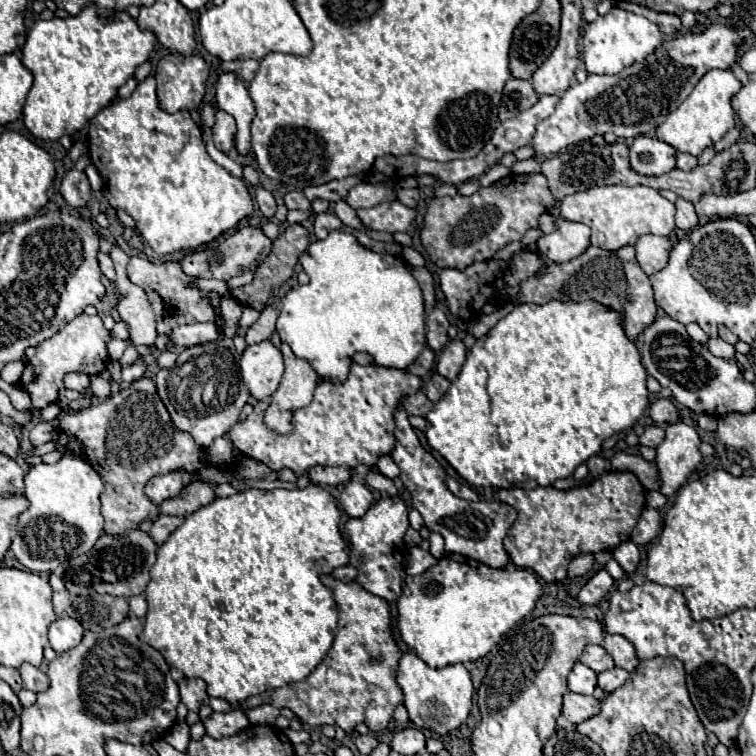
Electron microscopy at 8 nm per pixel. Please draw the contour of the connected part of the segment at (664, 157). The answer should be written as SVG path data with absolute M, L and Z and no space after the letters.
M638 136L630 144L630 168L640 176L660 176L676 166L676 150L650 136Z

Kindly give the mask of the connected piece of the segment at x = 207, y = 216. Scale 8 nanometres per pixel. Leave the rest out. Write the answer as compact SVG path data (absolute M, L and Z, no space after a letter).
M148 76L146 80L142 80L138 84L138 88L132 92L130 98L120 98L116 102L112 102L110 106L106 106L98 116L94 116L94 120L90 120L90 126L88 126L88 154L90 154L90 160L92 164L96 166L96 170L100 172L102 180L104 180L104 196L108 198L108 202L114 206L114 208L122 208L126 210L134 222L136 222L136 230L138 234L144 238L144 242L160 256L164 254L174 254L174 252L180 252L180 250L192 250L192 248L198 248L202 244L208 244L212 242L214 238L218 238L222 232L234 228L242 218L246 218L252 210L254 210L254 204L252 204L252 198L250 198L250 192L244 184L244 180L240 178L234 178L230 176L222 166L218 166L206 152L206 146L202 142L202 132L200 128L196 126L196 122L192 120L190 112L176 112L176 114L166 114L160 110L158 106L158 98L156 98L156 82L154 82L154 76Z

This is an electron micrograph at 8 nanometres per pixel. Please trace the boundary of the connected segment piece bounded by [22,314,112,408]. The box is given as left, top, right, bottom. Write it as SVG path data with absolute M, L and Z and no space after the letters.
M82 314L68 322L58 334L44 340L36 348L36 356L26 364L22 374L22 386L32 398L36 408L46 408L48 404L56 402L58 392L64 388L64 374L66 372L84 372L84 374L100 374L108 364L106 344L110 340L110 332L104 330L100 316Z

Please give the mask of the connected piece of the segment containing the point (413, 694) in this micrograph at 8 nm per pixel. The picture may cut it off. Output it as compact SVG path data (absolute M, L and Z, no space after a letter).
M406 652L400 658L398 684L404 692L404 706L408 710L408 716L416 728L426 728L444 736L456 730L472 710L474 686L468 670L462 664L432 670L414 652Z

